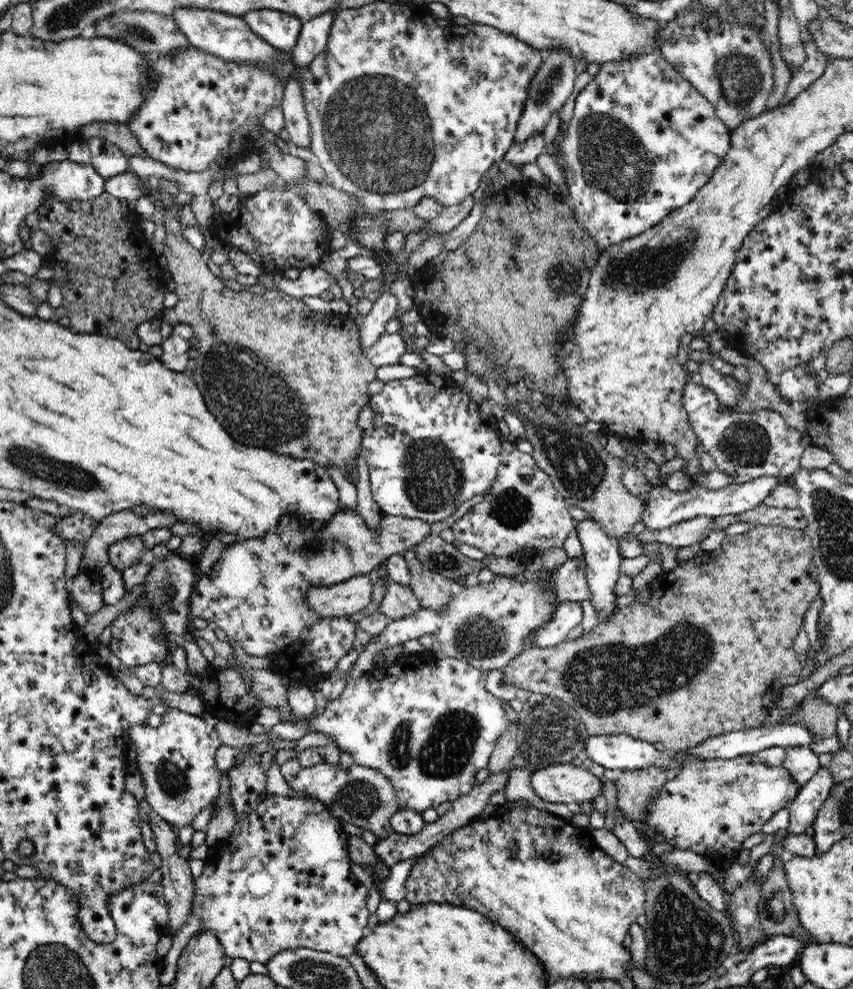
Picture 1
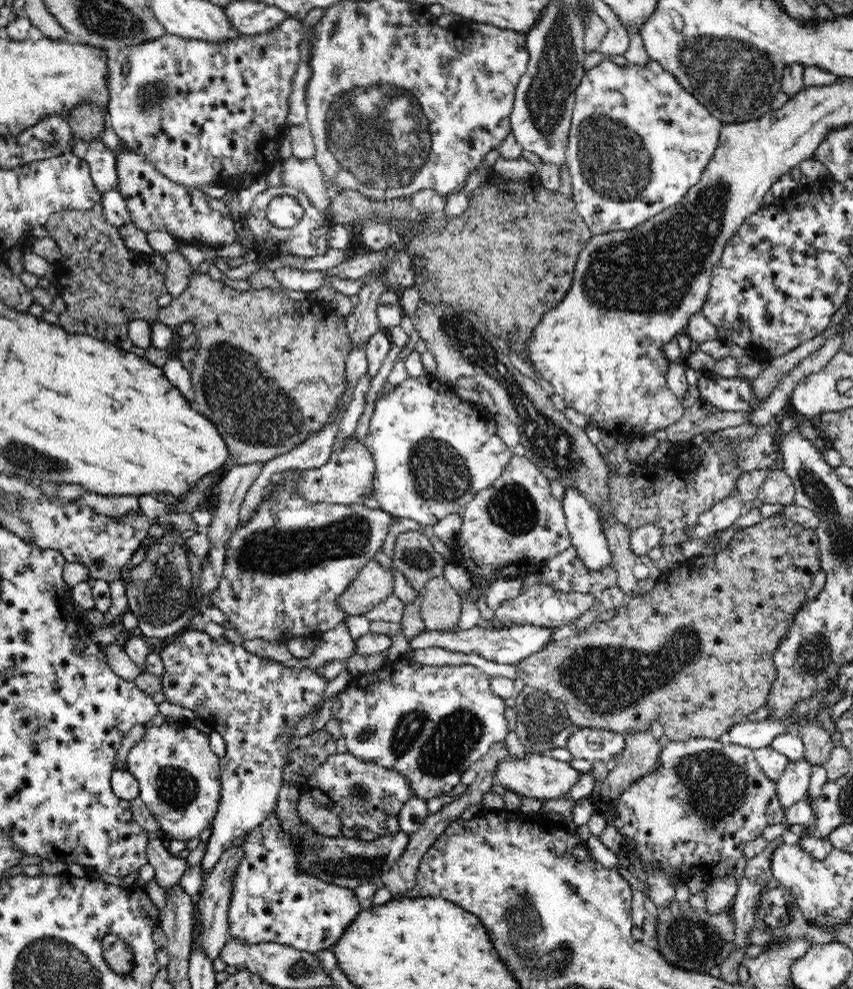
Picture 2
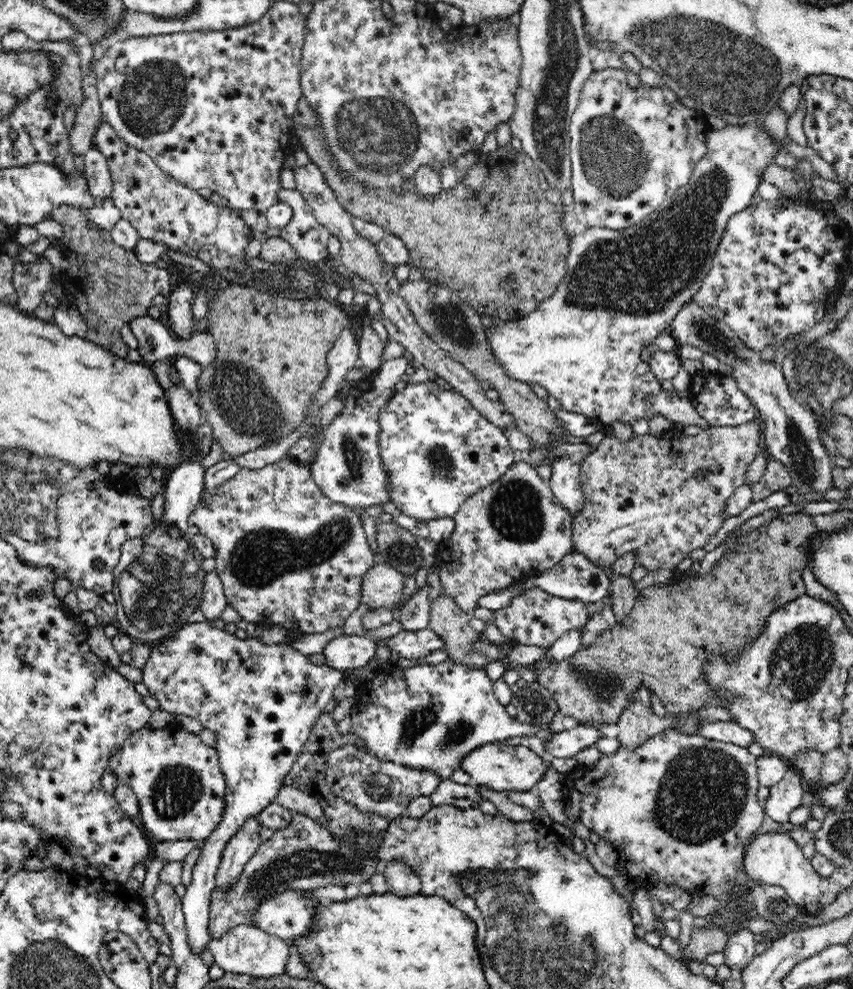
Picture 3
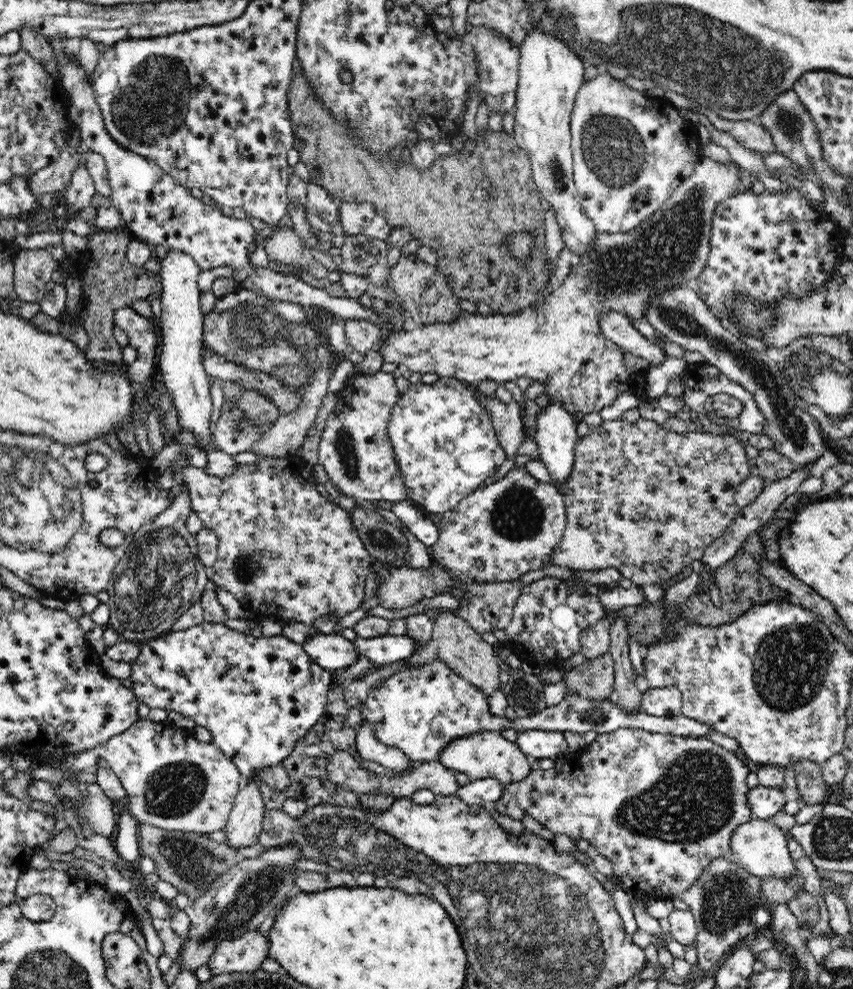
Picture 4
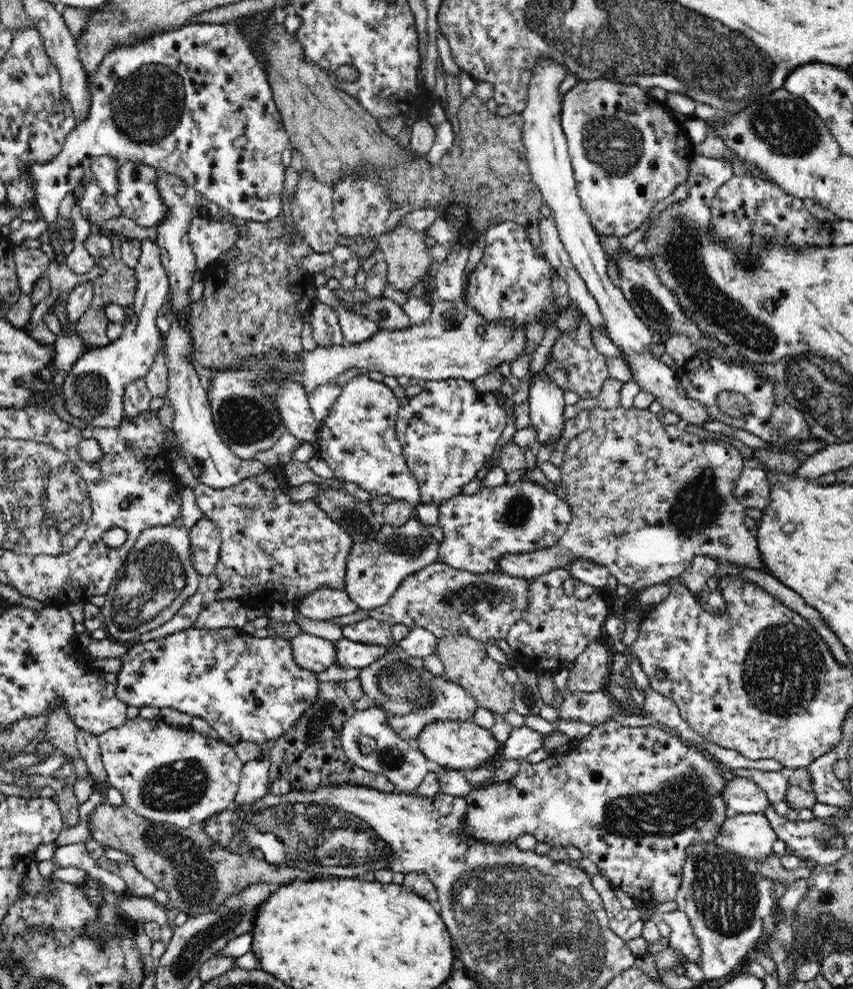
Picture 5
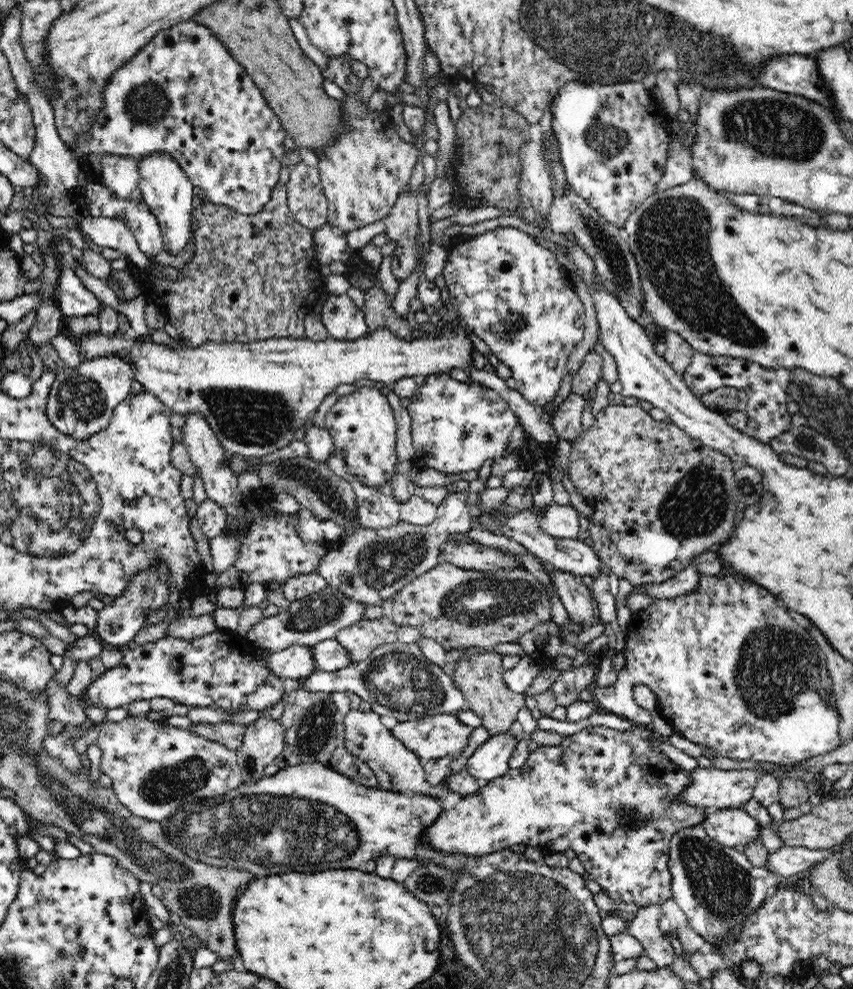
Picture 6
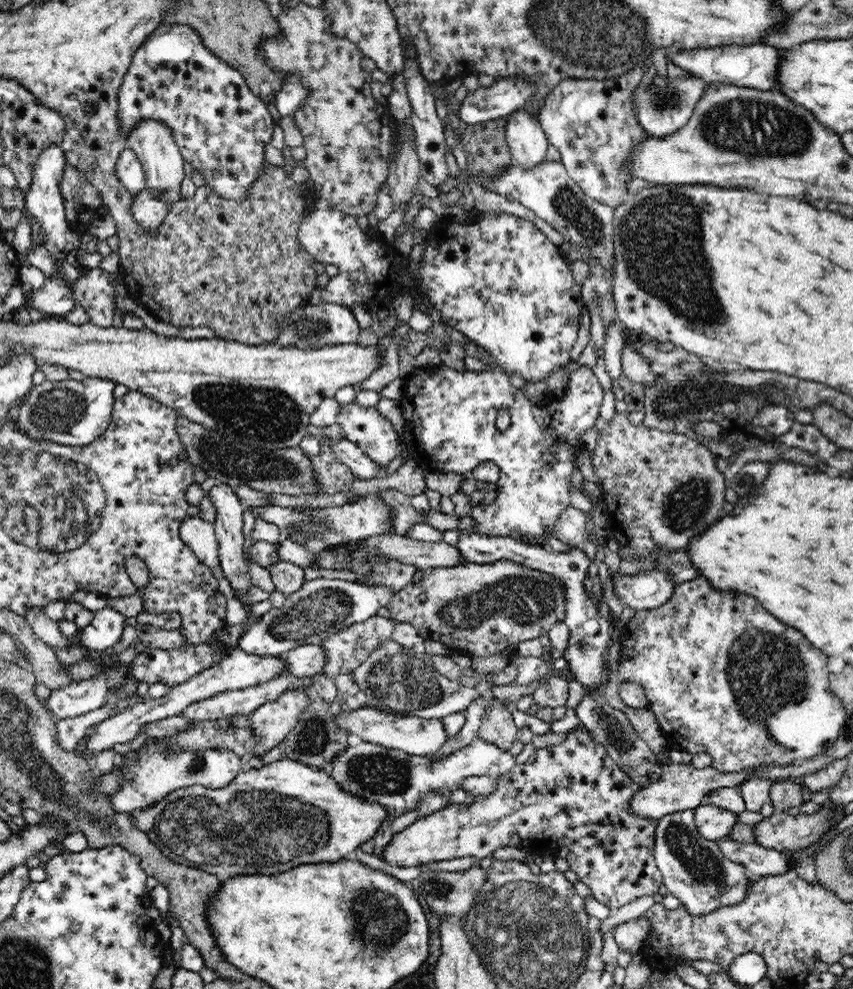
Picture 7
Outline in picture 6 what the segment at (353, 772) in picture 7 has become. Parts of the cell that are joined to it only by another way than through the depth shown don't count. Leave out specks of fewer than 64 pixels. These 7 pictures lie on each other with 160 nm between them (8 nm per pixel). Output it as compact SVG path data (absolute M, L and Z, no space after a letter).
M504 732L488 737L483 744L467 759L465 768L482 782L504 776L509 769L509 760L522 737L512 737L512 733Z

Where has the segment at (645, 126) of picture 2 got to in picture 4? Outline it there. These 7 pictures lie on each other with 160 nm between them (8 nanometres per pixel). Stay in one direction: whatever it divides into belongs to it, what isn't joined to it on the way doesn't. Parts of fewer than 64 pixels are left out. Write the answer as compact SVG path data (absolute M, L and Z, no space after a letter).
M607 72L581 84L571 114L570 131L573 181L582 211L593 222L597 233L633 232L694 173L700 159L701 142L696 124L683 120L679 110L668 101L641 94Z

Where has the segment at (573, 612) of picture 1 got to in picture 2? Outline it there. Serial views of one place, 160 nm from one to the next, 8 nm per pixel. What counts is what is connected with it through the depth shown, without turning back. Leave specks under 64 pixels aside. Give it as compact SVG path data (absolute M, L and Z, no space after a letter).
M526 625L512 626L503 631L489 631L476 627L468 630L459 630L460 632L435 631L425 629L422 634L414 636L409 643L411 650L419 650L431 647L440 647L448 651L476 654L486 660L496 662L496 664L513 664L516 665L522 659L536 654L543 650L544 646L550 642L550 637L554 628L542 628L541 626Z

